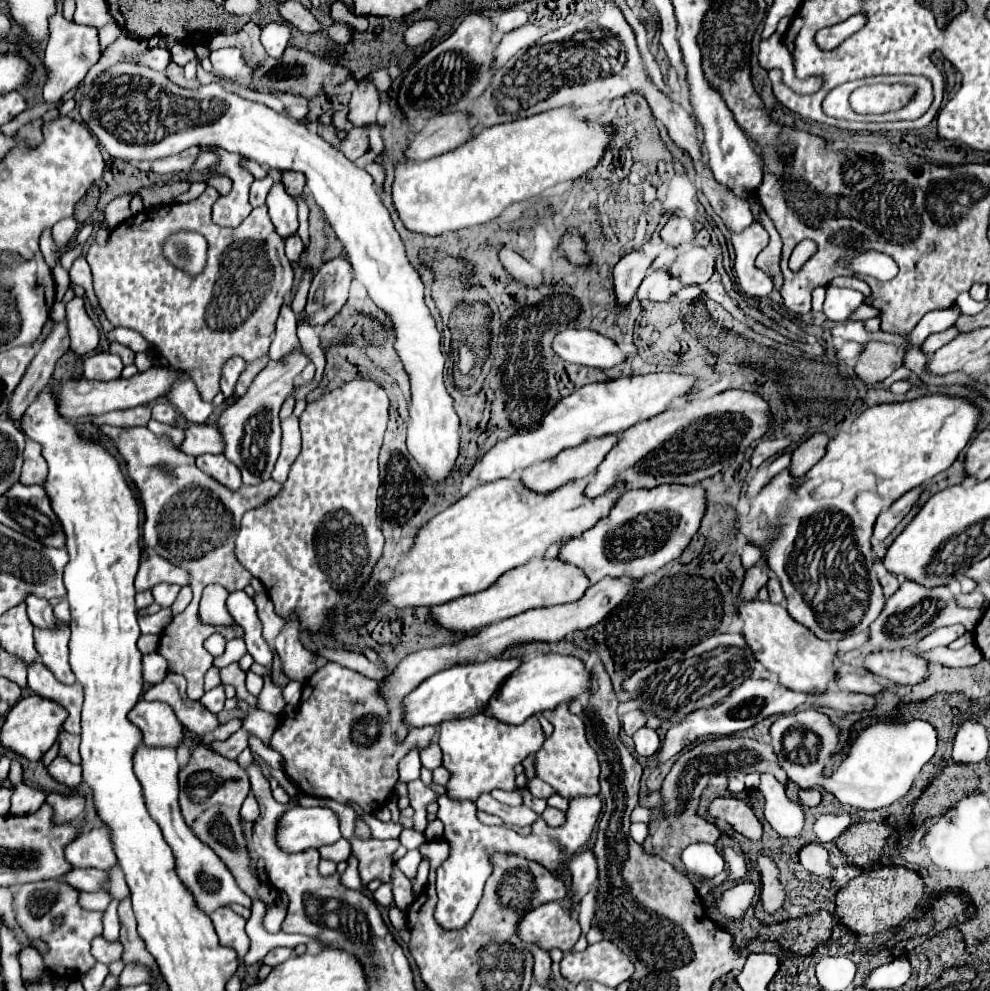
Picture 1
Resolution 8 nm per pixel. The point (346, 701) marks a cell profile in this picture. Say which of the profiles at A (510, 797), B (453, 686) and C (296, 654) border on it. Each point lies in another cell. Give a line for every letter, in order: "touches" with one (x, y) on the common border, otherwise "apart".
A: apart
B: touches (423, 726)
C: touches (314, 673)

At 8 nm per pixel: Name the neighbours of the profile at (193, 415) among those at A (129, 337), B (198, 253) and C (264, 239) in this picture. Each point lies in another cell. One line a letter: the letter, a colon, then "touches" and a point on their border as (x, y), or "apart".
A: apart
B: apart
C: touches (199, 390)

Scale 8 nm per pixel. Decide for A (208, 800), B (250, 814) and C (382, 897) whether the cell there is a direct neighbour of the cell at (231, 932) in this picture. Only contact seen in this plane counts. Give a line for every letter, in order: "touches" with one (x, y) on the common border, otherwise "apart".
A: apart
B: apart
C: apart

